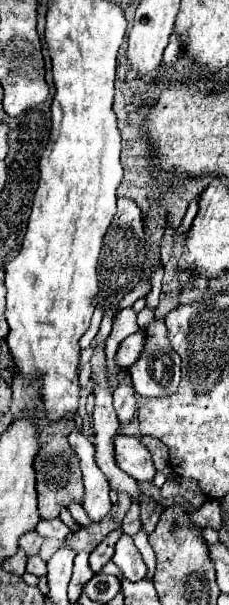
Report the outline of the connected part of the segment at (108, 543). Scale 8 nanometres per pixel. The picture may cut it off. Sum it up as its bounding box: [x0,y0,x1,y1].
[89,530,123,574]

